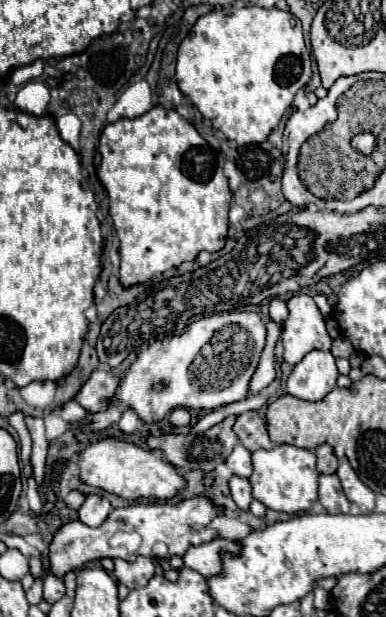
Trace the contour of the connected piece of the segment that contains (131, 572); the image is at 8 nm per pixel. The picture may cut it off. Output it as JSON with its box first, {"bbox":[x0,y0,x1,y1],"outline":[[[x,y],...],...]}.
{"bbox":[114,556,156,588],"outline":[[[136,556],[134,562],[126,562],[120,558],[114,558],[114,578],[118,584],[124,584],[126,588],[142,588],[148,584],[148,580],[154,576],[156,568],[154,562],[146,556]]]}

